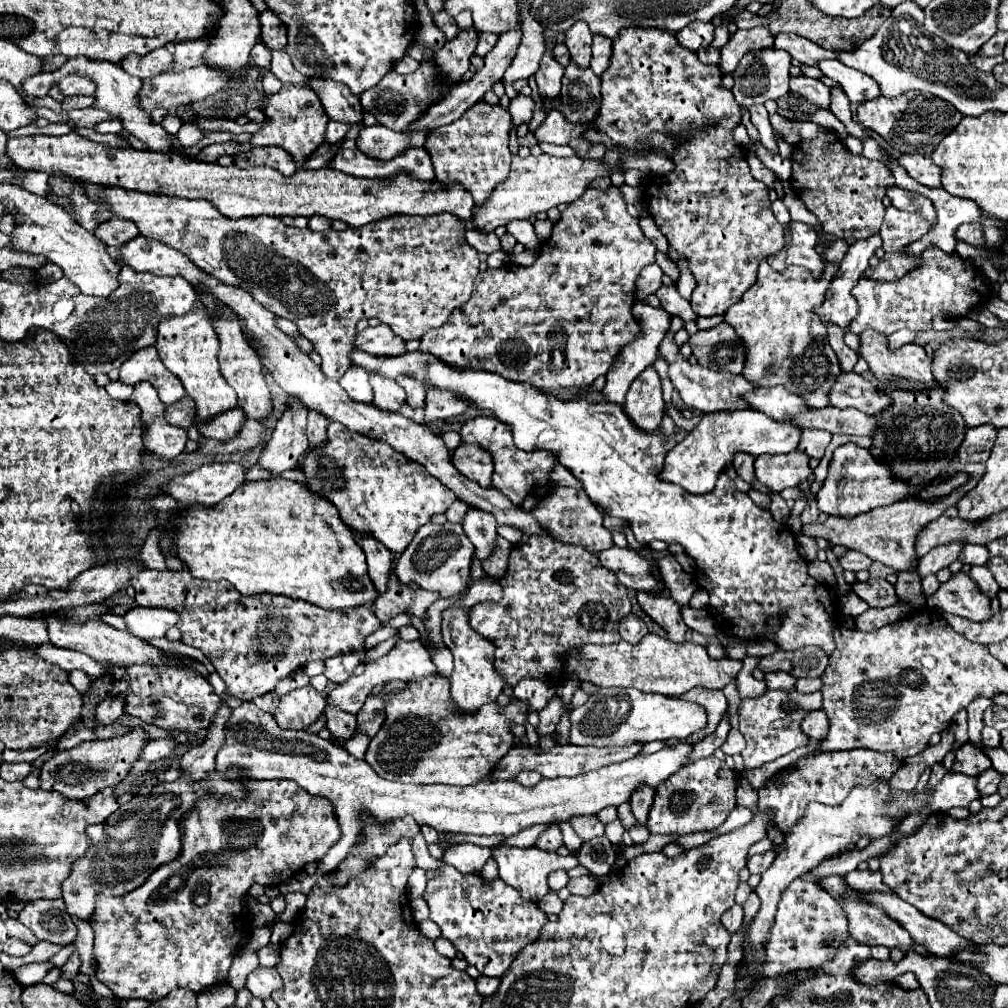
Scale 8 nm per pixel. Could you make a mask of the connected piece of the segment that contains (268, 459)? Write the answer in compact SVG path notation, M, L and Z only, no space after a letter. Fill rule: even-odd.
M289 399L287 405L289 409L277 421L273 435L259 457L259 465L271 471L273 477L279 477L287 469L295 469L303 451L309 449L305 435L307 409L301 403L295 403L295 399Z

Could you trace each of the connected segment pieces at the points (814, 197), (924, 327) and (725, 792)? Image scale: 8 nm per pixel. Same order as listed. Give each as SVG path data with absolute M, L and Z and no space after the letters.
M821 129L817 139L799 143L793 149L791 187L811 213L823 223L823 231L837 239L865 239L879 231L885 207L883 197L895 185L891 169L879 161L851 153L841 139L827 129Z
M931 245L919 255L919 265L897 281L877 281L861 277L853 287L853 295L859 303L857 317L849 323L849 331L861 335L873 329L881 335L895 333L899 329L911 331L931 331L933 317L941 315L947 319L967 317L971 311L985 307L993 297L993 287L983 277L981 269L955 253L945 253Z
M713 755L687 765L679 775L671 775L671 779L655 791L655 801L647 821L649 831L659 835L685 835L717 829L735 809L737 779L739 773L731 771L725 761L719 761Z

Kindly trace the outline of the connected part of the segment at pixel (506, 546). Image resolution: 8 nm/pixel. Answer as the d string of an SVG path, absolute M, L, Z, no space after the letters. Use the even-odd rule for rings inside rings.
M500 536L495 542L492 555L482 561L482 567L488 576L499 578L506 575L512 544Z

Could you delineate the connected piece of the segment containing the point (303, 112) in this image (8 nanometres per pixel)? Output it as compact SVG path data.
M285 83L279 93L269 95L269 103L263 107L263 113L265 113L263 129L259 133L255 133L251 137L251 141L245 141L245 143L229 141L229 143L207 145L207 147L203 147L199 151L197 159L201 159L201 161L217 161L221 155L233 155L235 151L247 151L249 147L255 147L255 145L279 145L301 167L303 161L309 157L309 153L313 153L323 143L323 131L325 131L329 119L327 119L327 115L323 111L323 105L319 103L319 99L315 97L315 93L311 89L301 87L301 85L293 85L293 83Z

